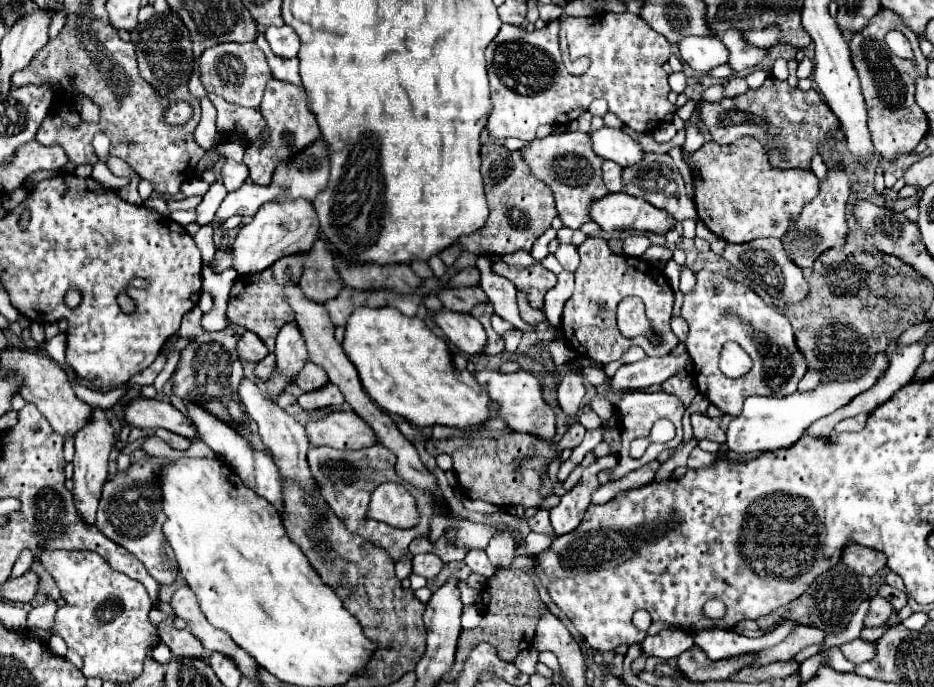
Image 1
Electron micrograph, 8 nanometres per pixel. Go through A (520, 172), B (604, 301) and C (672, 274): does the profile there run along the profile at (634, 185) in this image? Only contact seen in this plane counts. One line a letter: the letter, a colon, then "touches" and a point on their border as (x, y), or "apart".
A: apart
B: apart
C: apart

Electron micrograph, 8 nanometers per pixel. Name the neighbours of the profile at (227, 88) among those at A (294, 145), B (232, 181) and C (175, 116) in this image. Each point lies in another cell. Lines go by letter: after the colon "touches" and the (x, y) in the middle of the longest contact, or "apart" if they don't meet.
A: touches (263, 93)
B: apart
C: apart

